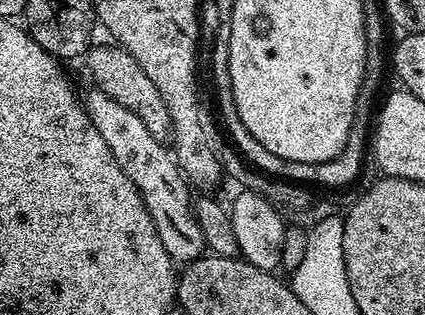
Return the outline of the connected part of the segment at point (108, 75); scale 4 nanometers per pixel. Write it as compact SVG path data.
M114 44L95 45L88 48L85 54L87 69L91 72L94 84L105 95L117 99L123 107L129 107L133 115L137 115L149 127L151 134L159 141L166 142L172 136L171 116L169 107L165 107L165 99L161 99L161 93L157 91L157 85L145 71L141 71L139 64L133 59L133 55L122 47L116 47Z

